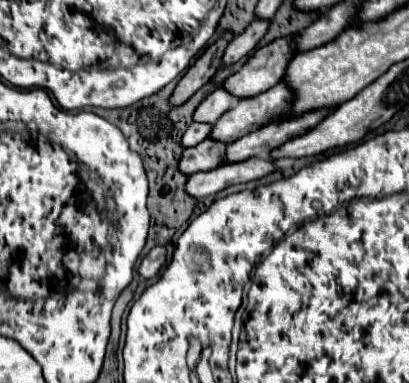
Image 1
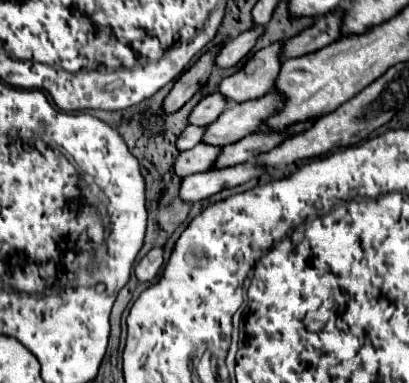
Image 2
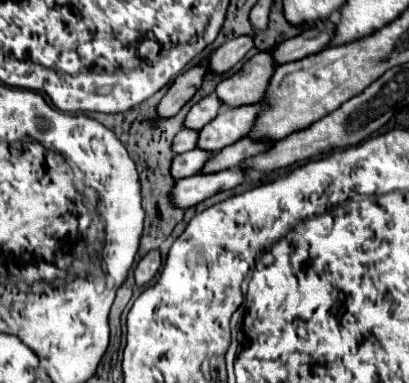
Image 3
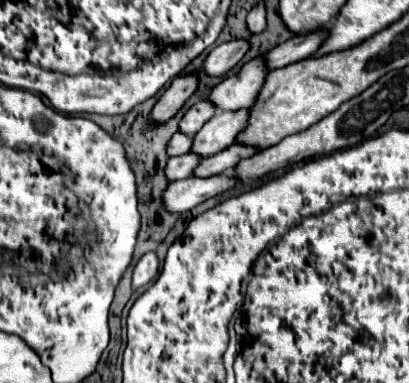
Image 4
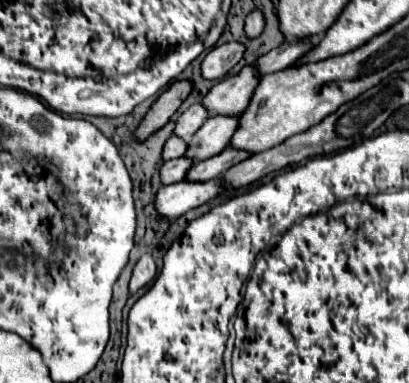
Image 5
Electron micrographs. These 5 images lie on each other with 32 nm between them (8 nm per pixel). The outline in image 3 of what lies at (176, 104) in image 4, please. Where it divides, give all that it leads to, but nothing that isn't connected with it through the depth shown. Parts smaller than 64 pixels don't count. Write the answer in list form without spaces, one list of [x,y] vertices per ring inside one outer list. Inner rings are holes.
[[[202,60],[200,66],[194,66],[194,68],[186,70],[184,74],[176,76],[172,86],[168,88],[168,92],[160,100],[160,104],[156,108],[156,114],[162,116],[162,118],[174,116],[194,96],[194,92],[200,88],[202,78],[206,74],[208,74],[208,66],[206,66],[206,60]]]

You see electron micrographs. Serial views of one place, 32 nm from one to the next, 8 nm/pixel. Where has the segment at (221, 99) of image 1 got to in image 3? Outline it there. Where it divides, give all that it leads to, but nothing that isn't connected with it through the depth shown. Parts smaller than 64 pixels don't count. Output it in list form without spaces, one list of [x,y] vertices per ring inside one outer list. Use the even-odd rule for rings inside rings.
[[[208,96],[208,98],[202,98],[198,104],[194,104],[190,108],[190,112],[186,114],[184,118],[184,128],[188,130],[200,130],[204,124],[208,124],[220,110],[220,102],[216,96]]]

